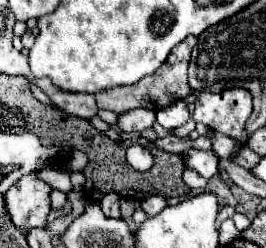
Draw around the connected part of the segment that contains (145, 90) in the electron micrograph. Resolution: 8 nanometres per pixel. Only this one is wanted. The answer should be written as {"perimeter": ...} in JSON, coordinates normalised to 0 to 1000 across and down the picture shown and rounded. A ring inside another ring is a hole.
{"perimeter":[[[695,153],[673,185],[658,185],[658,202],[643,202],[643,218],[628,226],[628,250],[613,250],[613,266],[583,298],[538,315],[508,347],[440,347],[440,355],[365,371],[357,379],[365,427],[387,444],[417,444],[432,460],[462,460],[462,452],[538,435],[538,427],[568,435],[568,444],[605,444],[605,435],[680,403],[688,387],[703,387],[718,371],[711,339],[703,339],[703,266],[711,266],[711,226],[718,226],[733,169],[741,169],[741,153]],[[545,323],[560,323],[560,331],[545,331]]]}

